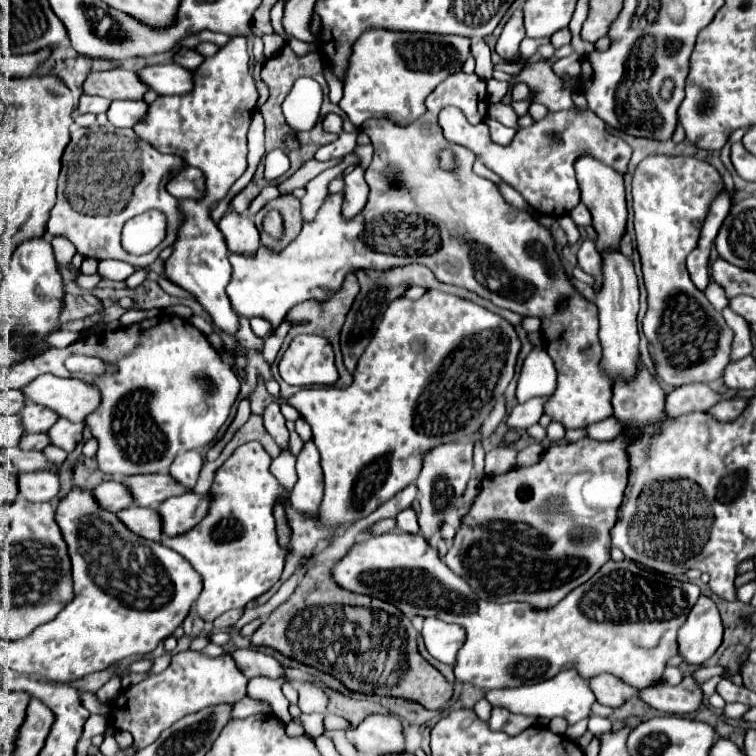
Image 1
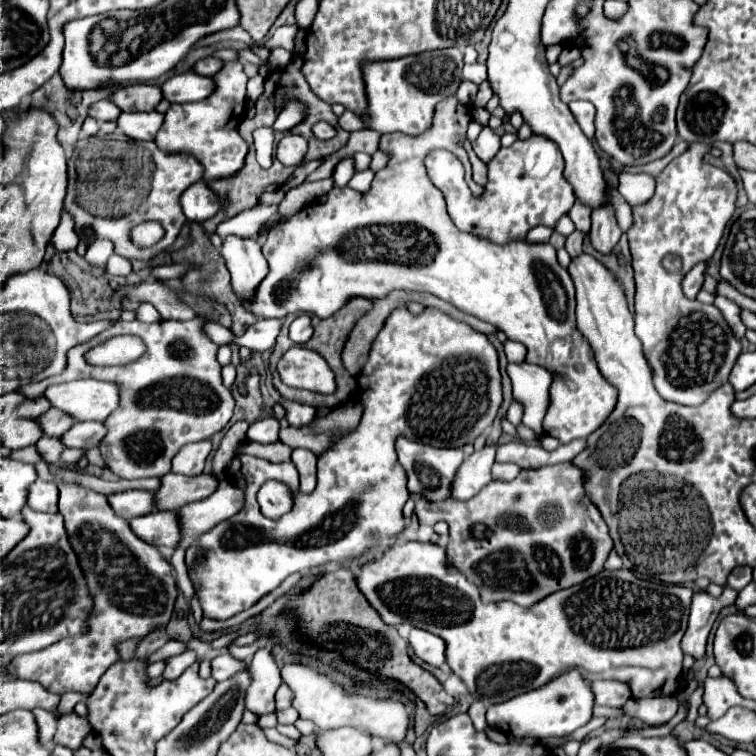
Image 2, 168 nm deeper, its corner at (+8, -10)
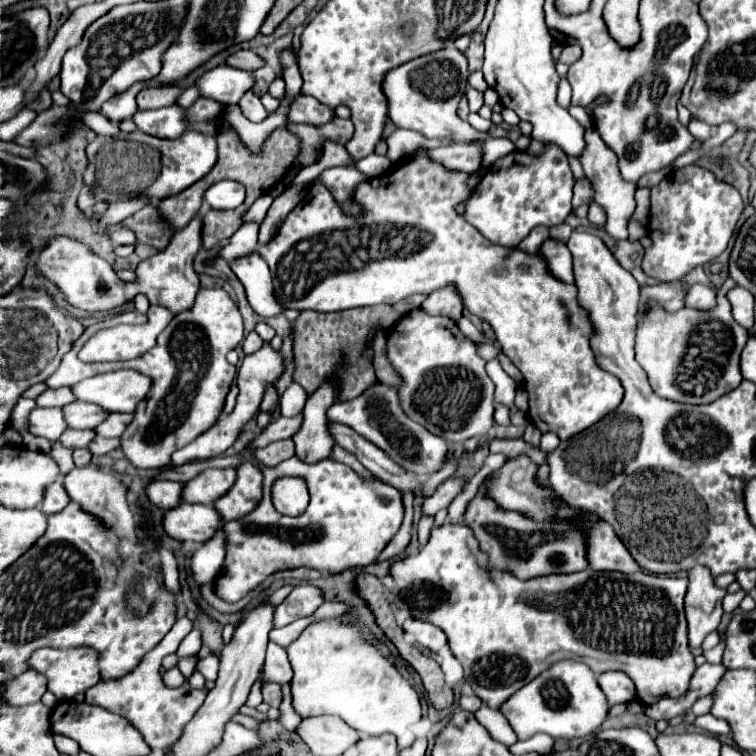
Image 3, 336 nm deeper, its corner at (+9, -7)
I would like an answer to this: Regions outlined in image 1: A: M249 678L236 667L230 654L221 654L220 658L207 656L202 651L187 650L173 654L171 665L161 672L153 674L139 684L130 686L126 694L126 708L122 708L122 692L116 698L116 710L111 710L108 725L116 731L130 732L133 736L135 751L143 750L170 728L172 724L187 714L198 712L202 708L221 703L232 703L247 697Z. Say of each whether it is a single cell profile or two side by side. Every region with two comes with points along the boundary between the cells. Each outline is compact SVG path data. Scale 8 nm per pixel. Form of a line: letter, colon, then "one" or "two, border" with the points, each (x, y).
A: one

